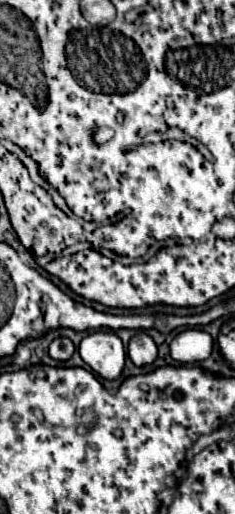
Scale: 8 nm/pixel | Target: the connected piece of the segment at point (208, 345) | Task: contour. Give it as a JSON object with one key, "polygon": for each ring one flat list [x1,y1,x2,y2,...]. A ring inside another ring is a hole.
{"polygon":[[198,328,180,332,170,344,174,360,185,365,202,362,212,352,212,346,214,346,212,336,206,330,198,330]]}

